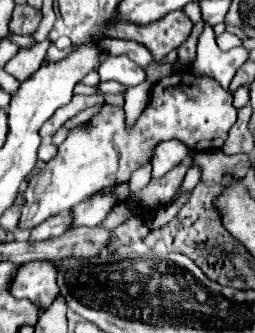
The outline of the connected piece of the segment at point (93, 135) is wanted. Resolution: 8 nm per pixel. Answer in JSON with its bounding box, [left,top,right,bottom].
[20,22,236,230]

